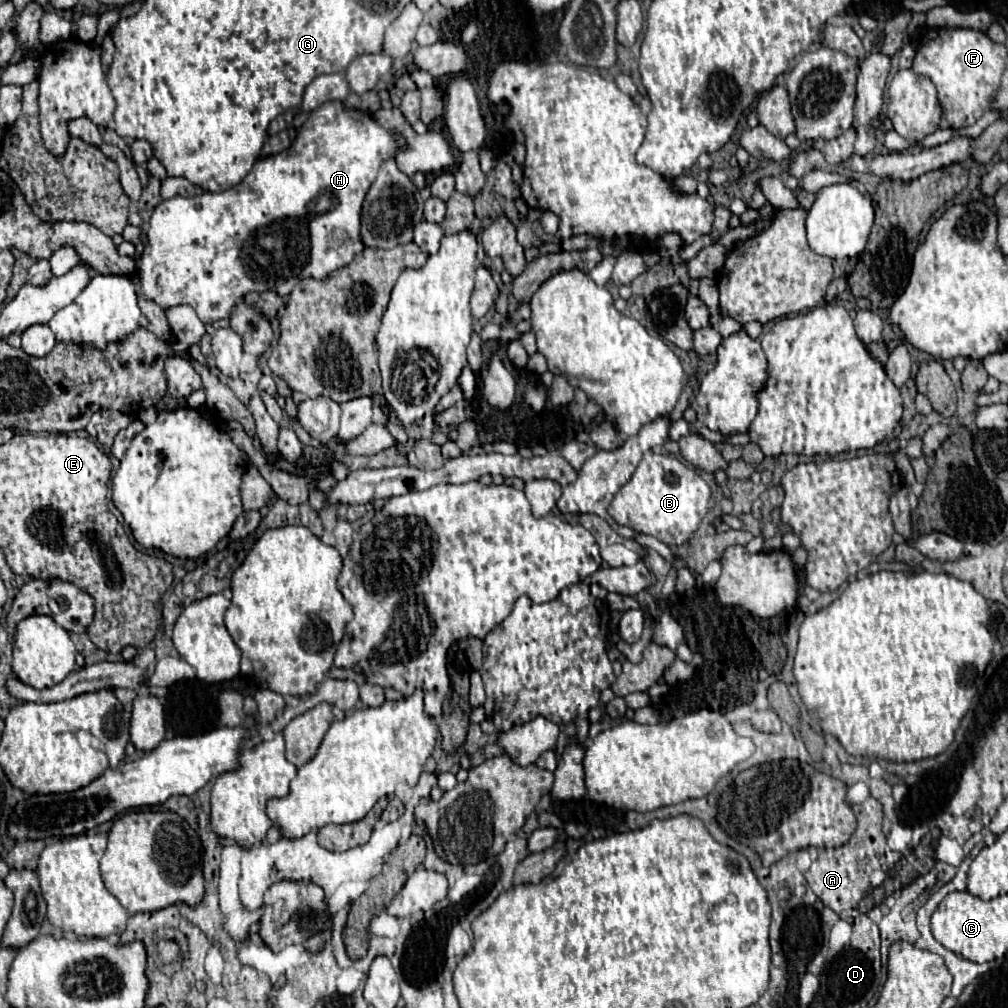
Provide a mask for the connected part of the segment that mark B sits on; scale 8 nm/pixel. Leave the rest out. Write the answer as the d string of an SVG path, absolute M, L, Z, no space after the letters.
M646 452L644 458L640 460L636 472L632 474L630 482L626 482L614 496L608 514L616 520L620 526L628 526L634 532L648 534L664 542L666 546L682 546L688 544L698 530L702 518L706 516L710 508L710 486L702 480L702 476L696 472L696 468L684 466L678 458L668 456L668 454L656 454L656 452Z

